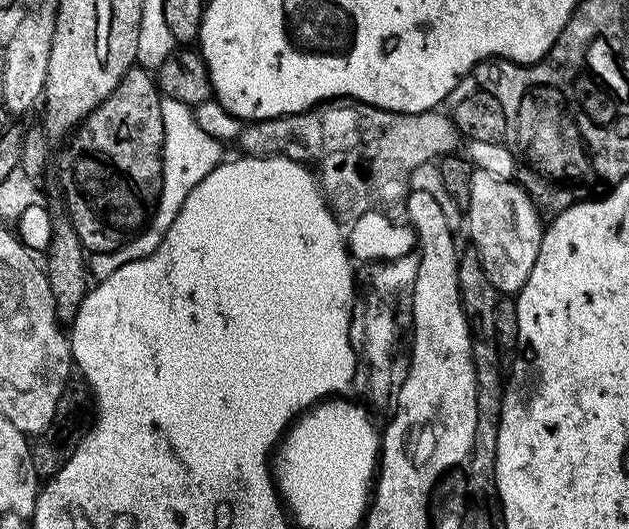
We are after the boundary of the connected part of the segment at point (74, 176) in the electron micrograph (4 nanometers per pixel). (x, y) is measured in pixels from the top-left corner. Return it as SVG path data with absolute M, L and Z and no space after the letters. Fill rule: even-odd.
M134 68L129 70L123 76L123 80L115 88L115 92L111 92L111 96L107 96L107 100L103 100L103 104L99 104L92 112L83 119L82 122L72 131L71 137L68 139L69 147L65 150L65 155L57 162L57 174L61 177L61 190L65 193L65 206L69 209L67 221L73 225L74 232L79 236L81 245L86 251L98 254L99 252L111 252L115 248L119 248L123 244L127 244L140 234L146 226L149 225L149 219L153 217L153 211L157 208L159 200L159 192L163 184L163 172L167 167L163 164L161 153L163 152L163 144L165 143L165 133L163 132L163 124L167 120L167 114L161 111L161 102L163 103L163 95L159 89L158 83L145 70Z

